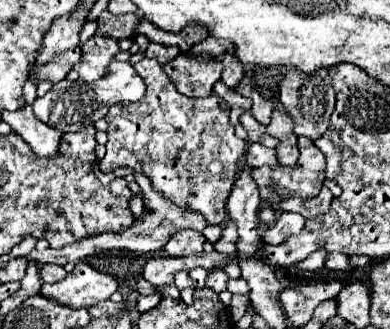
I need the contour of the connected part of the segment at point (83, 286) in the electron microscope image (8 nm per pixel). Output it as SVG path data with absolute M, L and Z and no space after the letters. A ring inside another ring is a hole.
M77 263L75 271L71 271L63 281L43 285L41 295L69 307L91 307L109 299L117 287L119 283L115 275L101 273L87 263Z

